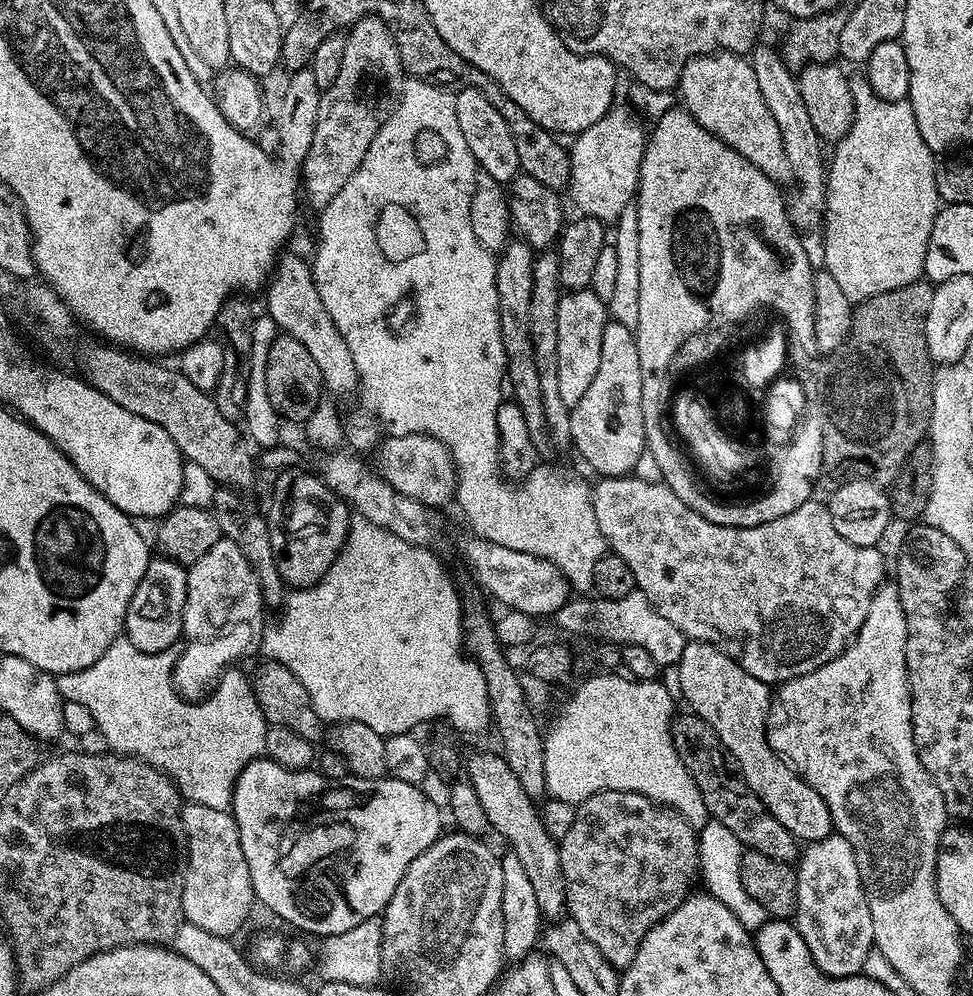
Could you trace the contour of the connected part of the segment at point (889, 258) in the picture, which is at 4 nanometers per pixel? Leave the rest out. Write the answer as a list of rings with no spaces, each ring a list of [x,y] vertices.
[[[859,74],[856,77],[853,75],[850,81],[853,94],[853,122],[849,132],[841,140],[835,141],[836,153],[830,156],[830,163],[826,168],[826,207],[824,209],[825,221],[822,225],[822,233],[824,232],[823,267],[830,274],[834,274],[834,279],[837,280],[842,294],[846,294],[848,301],[855,306],[861,304],[863,300],[869,300],[872,296],[886,294],[890,290],[898,290],[902,286],[921,279],[930,234],[942,201],[936,189],[936,165],[938,160],[930,150],[930,146],[926,146],[926,142],[922,142],[922,130],[918,130],[918,122],[914,118],[914,110],[911,104],[908,103],[907,99],[884,101],[871,89],[863,75]]]

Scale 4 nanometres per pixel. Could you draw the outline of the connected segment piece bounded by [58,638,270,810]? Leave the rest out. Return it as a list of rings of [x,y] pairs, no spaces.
[[[117,638],[106,654],[98,658],[98,662],[86,666],[81,672],[63,673],[58,683],[60,694],[69,705],[81,704],[92,715],[91,723],[106,734],[106,742],[113,753],[144,760],[164,772],[185,801],[231,809],[232,791],[238,774],[242,774],[250,761],[265,755],[270,725],[258,706],[247,675],[228,676],[228,680],[224,680],[224,688],[216,692],[216,700],[212,700],[212,704],[204,704],[204,708],[184,708],[184,704],[176,704],[176,700],[172,700],[172,692],[168,692],[168,664],[164,664],[164,656],[157,652],[146,654],[135,648],[127,638]]]

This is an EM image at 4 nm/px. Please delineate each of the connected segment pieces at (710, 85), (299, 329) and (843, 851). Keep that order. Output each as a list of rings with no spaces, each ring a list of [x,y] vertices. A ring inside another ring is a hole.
[[[709,52],[707,56],[695,56],[688,61],[680,75],[678,96],[683,107],[707,132],[714,134],[726,146],[738,150],[742,158],[754,162],[762,174],[777,182],[793,179],[790,158],[782,146],[782,134],[762,90],[758,90],[758,78],[754,78],[751,63],[743,55],[734,52]]]
[[[281,255],[277,259],[276,266],[272,270],[272,275],[266,285],[268,292],[268,308],[266,315],[274,318],[277,329],[283,335],[298,338],[306,350],[310,350],[314,362],[318,362],[318,370],[324,375],[324,378],[330,378],[332,385],[327,391],[338,399],[344,400],[347,396],[357,395],[360,386],[360,375],[354,366],[354,358],[326,306],[322,306],[322,298],[318,298],[318,286],[312,277],[312,266],[307,259],[303,260],[300,256]],[[334,372],[338,380],[334,384]]]
[[[838,835],[827,836],[821,840],[813,840],[808,848],[799,853],[796,869],[796,885],[798,886],[798,902],[794,923],[802,934],[814,962],[827,976],[854,976],[863,969],[866,954],[874,946],[874,921],[870,918],[870,906],[866,902],[866,894],[862,886],[862,878],[858,870],[858,862],[854,858],[854,850],[846,838]]]

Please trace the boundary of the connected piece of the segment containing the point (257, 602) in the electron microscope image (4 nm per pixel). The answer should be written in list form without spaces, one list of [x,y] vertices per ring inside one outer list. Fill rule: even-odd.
[[[221,537],[221,540],[187,569],[187,604],[183,608],[183,639],[190,642],[192,656],[196,656],[196,652],[202,652],[204,643],[212,643],[212,648],[216,648],[218,654],[222,652],[226,658],[226,660],[194,658],[190,662],[180,662],[176,674],[178,686],[184,694],[196,696],[212,680],[218,666],[233,665],[238,662],[238,658],[250,655],[253,647],[256,649],[261,647],[266,626],[264,625],[266,605],[257,574],[239,546],[232,540]]]

